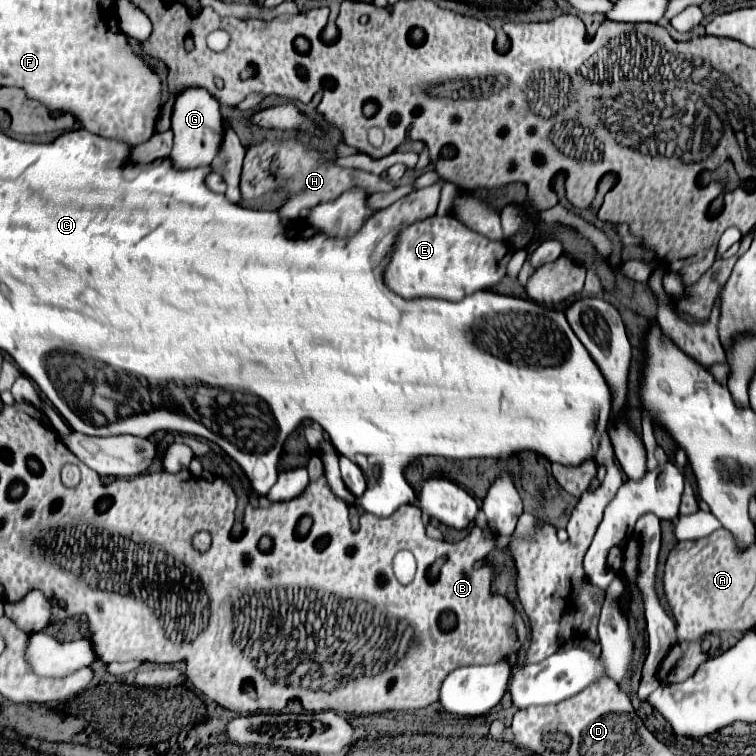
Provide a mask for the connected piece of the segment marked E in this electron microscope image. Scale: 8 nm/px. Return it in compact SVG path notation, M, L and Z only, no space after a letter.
M432 216L402 228L382 280L400 298L442 298L458 302L464 296L492 288L506 276L506 266L514 254L510 242L492 242L464 228L454 216Z

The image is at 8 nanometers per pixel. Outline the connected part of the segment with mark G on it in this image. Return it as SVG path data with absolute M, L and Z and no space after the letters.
M194 86L184 88L182 92L176 94L170 122L174 132L174 148L170 158L174 160L174 164L178 168L194 168L194 166L212 164L224 136L218 100L212 94L208 94L206 88L194 88Z

